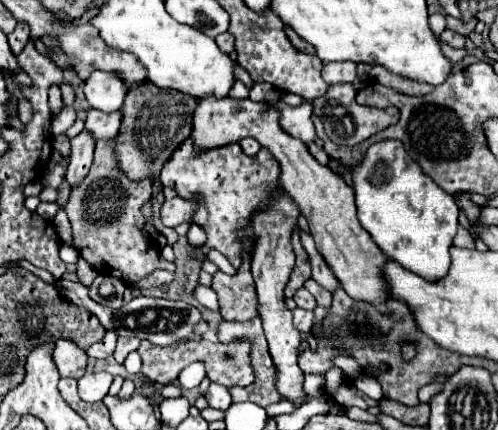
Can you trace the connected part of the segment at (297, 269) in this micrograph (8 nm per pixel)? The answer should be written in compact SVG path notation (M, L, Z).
M294 232L294 254L296 254L296 266L292 270L290 282L286 286L286 298L292 298L298 288L304 286L304 282L310 278L310 260L300 244L300 232Z

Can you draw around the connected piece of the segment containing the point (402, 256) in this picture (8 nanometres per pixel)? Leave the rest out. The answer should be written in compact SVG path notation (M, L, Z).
M398 140L372 144L358 166L344 166L338 160L330 160L328 166L334 172L348 170L352 174L358 220L390 260L428 282L446 276L450 268L452 240L458 232L458 206L452 194L444 192L434 180L424 176L422 168L410 160Z

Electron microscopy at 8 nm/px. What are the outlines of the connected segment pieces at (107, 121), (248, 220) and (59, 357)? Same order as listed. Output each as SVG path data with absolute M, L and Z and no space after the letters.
M90 110L86 118L86 132L92 132L94 140L108 140L116 138L122 122L122 112L100 112L100 110Z
M192 140L182 142L180 148L176 148L176 152L172 154L170 162L160 172L162 186L176 188L180 198L198 202L192 222L206 232L208 240L202 246L202 256L190 254L190 258L206 258L206 252L210 248L216 248L236 268L240 268L242 250L252 250L252 236L246 232L246 228L248 224L252 224L254 214L266 210L276 198L284 196L278 180L280 164L266 148L262 148L254 158L246 156L240 144L228 144L210 152L196 154Z
M58 340L52 356L54 356L54 362L56 362L60 376L72 376L76 380L84 376L88 356L82 348L72 344L70 340Z

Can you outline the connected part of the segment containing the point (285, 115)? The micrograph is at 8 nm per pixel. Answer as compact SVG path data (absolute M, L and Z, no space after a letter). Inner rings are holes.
M282 100L270 104L280 112L280 126L286 130L290 136L302 140L302 142L312 142L316 138L314 124L312 124L312 104L304 102L300 106L290 106L284 104Z

